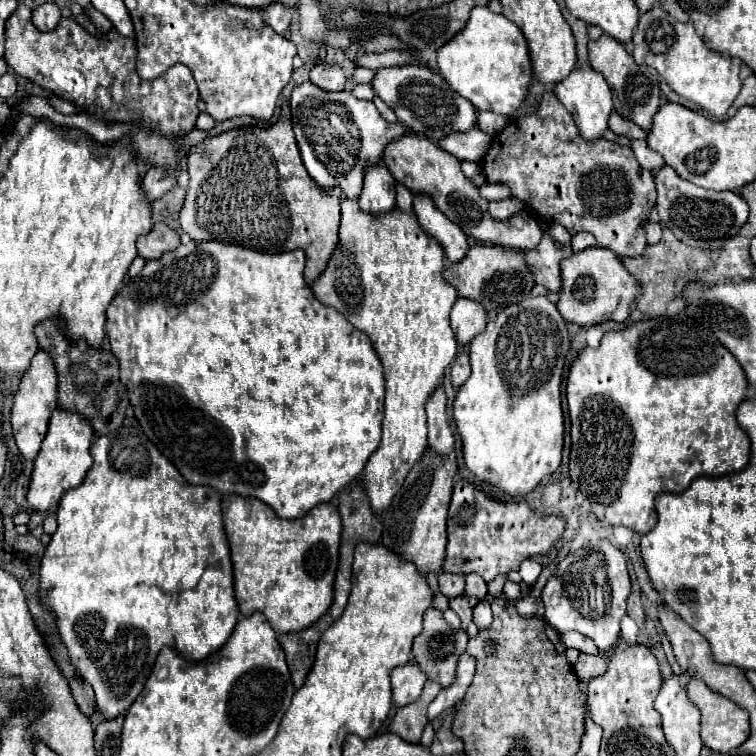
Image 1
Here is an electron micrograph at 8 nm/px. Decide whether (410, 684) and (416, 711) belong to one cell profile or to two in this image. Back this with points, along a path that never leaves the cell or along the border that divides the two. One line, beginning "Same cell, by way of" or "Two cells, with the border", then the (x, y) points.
Two cells, with the border (394, 708), (403, 707), (407, 704), (411, 704), (411, 702), (415, 702), (415, 700), (418, 700), (428, 679)

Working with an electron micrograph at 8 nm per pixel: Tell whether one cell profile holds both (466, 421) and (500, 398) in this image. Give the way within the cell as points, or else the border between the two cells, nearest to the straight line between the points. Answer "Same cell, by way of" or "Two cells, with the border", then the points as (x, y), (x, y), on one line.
Same cell, by way of (488, 414)

